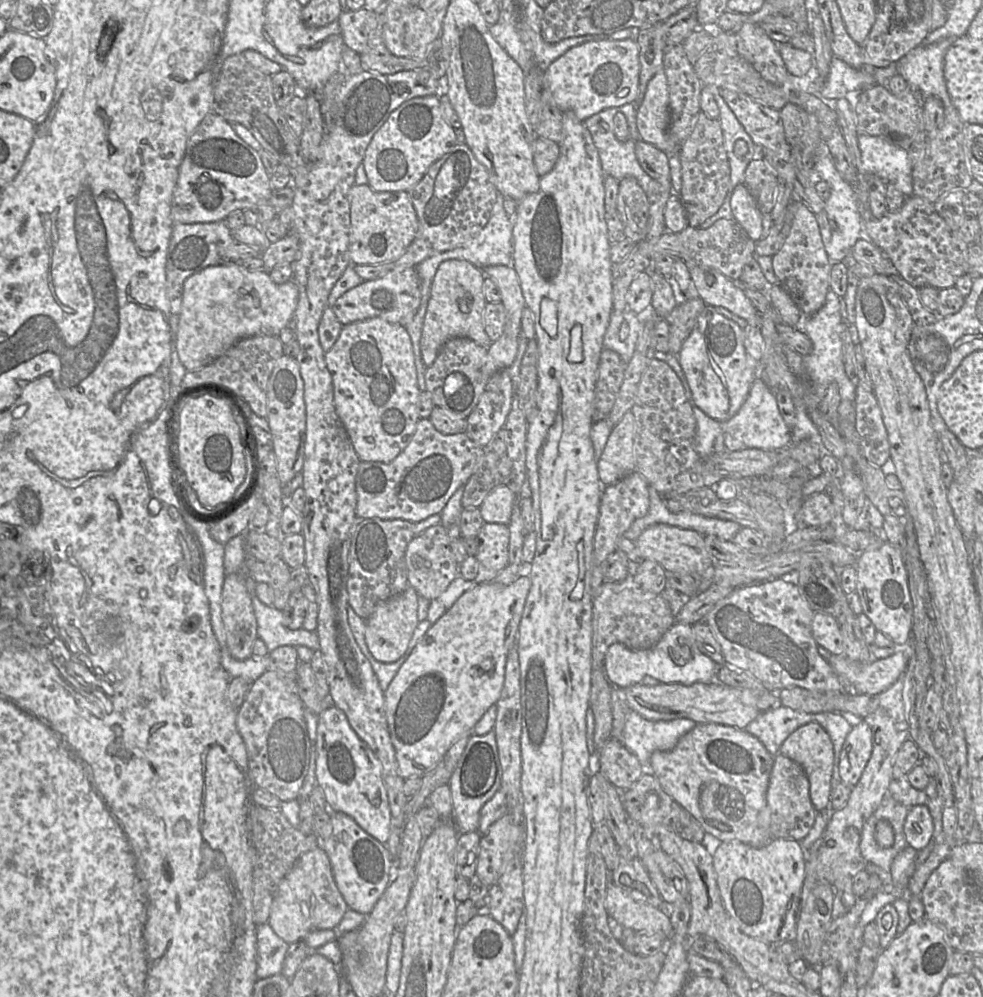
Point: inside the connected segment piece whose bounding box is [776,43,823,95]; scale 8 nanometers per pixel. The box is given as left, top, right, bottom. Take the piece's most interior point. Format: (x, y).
(800, 64)

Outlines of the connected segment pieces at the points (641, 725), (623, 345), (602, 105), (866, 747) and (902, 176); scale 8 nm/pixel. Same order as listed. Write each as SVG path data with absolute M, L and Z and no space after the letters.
M630 711L626 718L622 743L647 769L651 755L656 751L669 751L680 738L697 723L687 718L652 721L638 712Z
M628 309L623 312L612 311L603 338L603 347L618 353L623 362L628 364L635 353L643 329L644 324L632 311Z
M600 40L572 47L553 61L546 70L546 78L558 108L564 113L572 111L576 118L585 121L602 110L634 102L639 94L640 61L637 40Z
M864 720L852 721L852 729L846 737L839 759L841 782L851 788L859 782L873 749L871 727Z
M858 135L861 153L858 172L876 175L886 183L892 183L905 197L913 195L913 166L908 151L891 138Z

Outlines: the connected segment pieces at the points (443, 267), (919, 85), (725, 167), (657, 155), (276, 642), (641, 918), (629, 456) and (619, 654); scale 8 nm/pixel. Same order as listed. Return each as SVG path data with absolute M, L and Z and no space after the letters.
M450 259L439 265L432 281L420 338L421 356L426 367L433 364L449 339L468 338L486 349L492 344L483 324L483 312L487 304L483 294L485 278L482 270L465 260Z
M949 37L932 44L922 43L896 63L897 74L907 81L910 89L920 91L924 98L934 96L940 99L944 113L951 111L952 103L944 77L944 57L956 39Z
M701 112L678 156L682 167L682 189L679 197L687 214L688 226L699 228L719 211L730 187L731 170L720 121Z
M638 140L635 154L642 169L661 185L672 185L670 177L669 156L654 145Z
M245 576L245 582L257 620L257 635L265 642L268 652L283 645L294 647L304 645L312 650L320 650L316 631L308 631L303 627L297 630L289 629L284 625L284 614L282 611L259 600L255 593L255 584L257 582L250 576Z
M613 883L607 885L605 908L609 916L635 932L663 932L667 939L673 932L668 906L659 909L637 902Z
M629 411L613 428L604 451L597 461L602 486L612 485L637 470L635 433L635 418Z
M678 622L652 648L632 649L621 643L610 645L603 662L607 679L612 686L620 689L641 683L645 676L651 676L661 683L709 683L716 680L719 668L720 665L699 650L692 625Z

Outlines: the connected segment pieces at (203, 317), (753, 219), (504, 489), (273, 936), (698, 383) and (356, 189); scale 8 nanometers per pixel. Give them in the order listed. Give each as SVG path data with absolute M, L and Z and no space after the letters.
M240 262L208 266L189 276L183 287L181 312L176 334L179 359L187 371L205 367L224 354L238 340L256 335L278 336L294 318L299 291L294 280L277 284L264 270L248 270Z
M738 185L730 204L733 219L743 228L751 240L755 243L759 242L762 238L763 215L748 188L744 185Z
M507 485L497 486L486 496L479 507L484 522L508 525L518 500L518 494Z
M268 922L257 926L256 975L258 979L282 972L289 945L273 931Z
M706 306L677 357L695 406L718 421L731 419L745 402L756 378L756 370L750 367L746 355L743 329L719 314L714 307Z
M354 184L349 190L350 202L350 244L351 264L380 264L395 261L411 244L418 231L418 218L408 191L377 192L368 184Z

